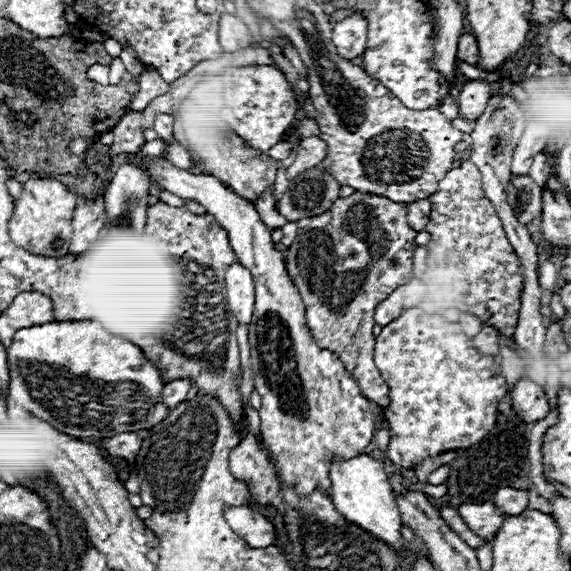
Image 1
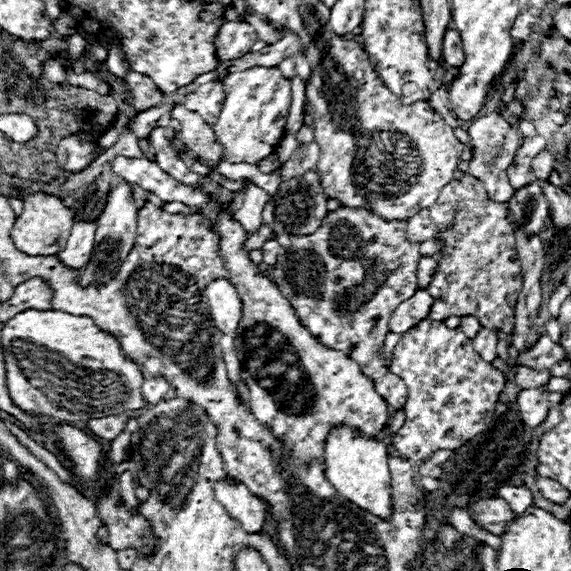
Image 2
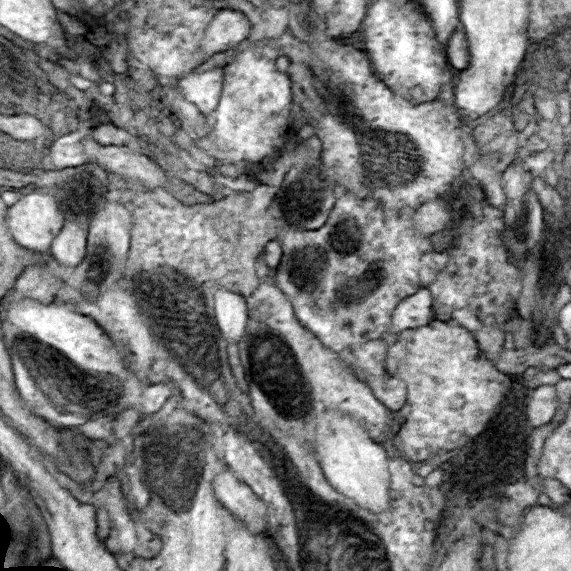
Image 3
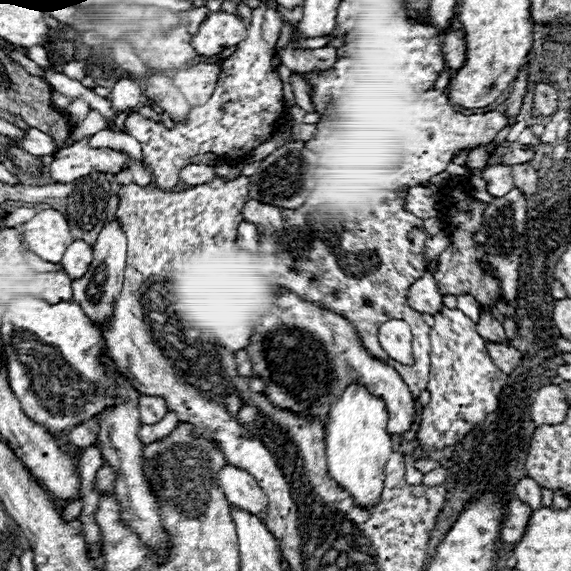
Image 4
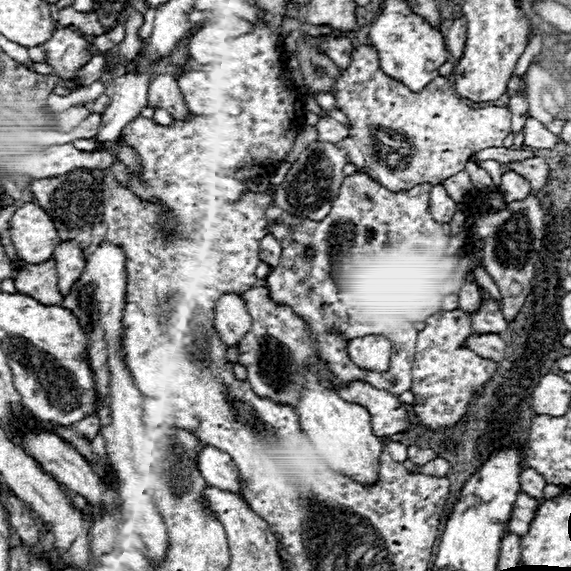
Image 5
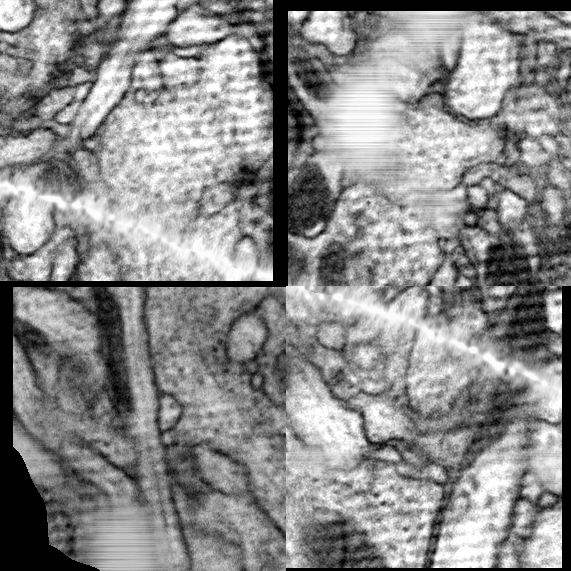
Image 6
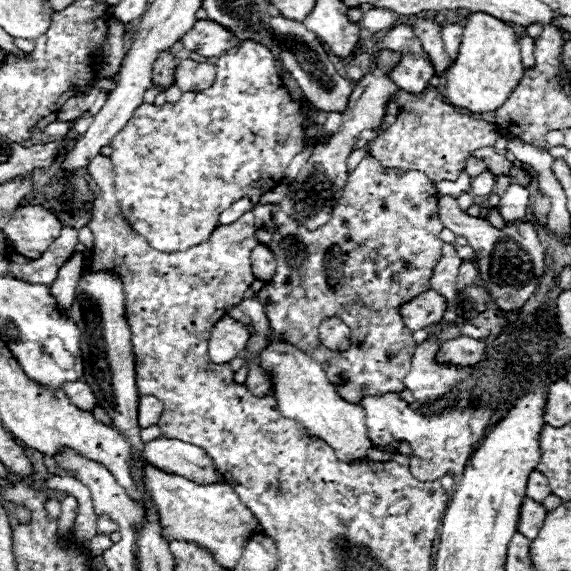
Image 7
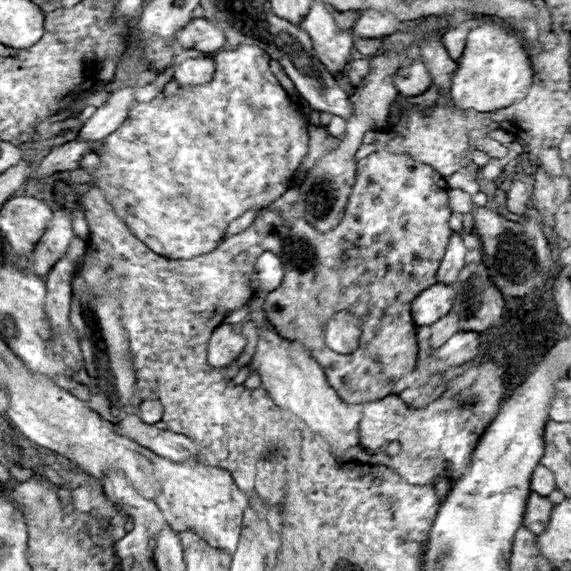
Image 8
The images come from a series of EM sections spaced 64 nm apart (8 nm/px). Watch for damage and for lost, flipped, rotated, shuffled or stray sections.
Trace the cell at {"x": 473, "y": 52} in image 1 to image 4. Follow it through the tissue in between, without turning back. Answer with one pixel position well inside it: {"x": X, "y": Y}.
{"x": 454, "y": 47}

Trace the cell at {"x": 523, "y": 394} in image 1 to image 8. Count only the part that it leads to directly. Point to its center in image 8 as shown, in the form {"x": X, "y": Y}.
{"x": 569, "y": 404}

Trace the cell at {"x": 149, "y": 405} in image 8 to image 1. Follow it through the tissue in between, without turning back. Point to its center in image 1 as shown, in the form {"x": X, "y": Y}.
{"x": 175, "y": 392}

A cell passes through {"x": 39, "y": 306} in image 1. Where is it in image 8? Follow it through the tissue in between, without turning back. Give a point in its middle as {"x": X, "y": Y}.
{"x": 55, "y": 243}

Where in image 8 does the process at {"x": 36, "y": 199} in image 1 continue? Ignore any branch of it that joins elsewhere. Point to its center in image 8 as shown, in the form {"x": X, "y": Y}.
{"x": 21, "y": 221}

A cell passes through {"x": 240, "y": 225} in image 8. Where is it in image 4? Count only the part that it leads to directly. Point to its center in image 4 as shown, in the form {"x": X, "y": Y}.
{"x": 194, "y": 175}

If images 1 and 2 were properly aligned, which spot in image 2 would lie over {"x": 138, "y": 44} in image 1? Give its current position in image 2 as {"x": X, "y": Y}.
{"x": 130, "y": 56}

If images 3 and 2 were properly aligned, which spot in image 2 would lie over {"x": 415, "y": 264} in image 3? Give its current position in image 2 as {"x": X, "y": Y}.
{"x": 415, "y": 267}

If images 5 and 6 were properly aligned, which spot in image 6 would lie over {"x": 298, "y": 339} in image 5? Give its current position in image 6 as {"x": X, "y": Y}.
{"x": 292, "y": 345}

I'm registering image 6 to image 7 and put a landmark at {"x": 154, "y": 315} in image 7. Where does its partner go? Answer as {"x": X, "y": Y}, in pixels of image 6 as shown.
{"x": 172, "y": 318}

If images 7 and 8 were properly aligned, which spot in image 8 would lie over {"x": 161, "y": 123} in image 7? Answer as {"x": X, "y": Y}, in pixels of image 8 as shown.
{"x": 160, "y": 124}

